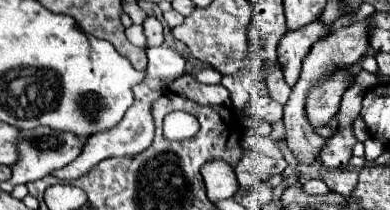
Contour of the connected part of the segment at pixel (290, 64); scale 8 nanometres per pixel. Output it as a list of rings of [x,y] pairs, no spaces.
[[[319,21],[309,23],[307,27],[301,27],[299,31],[287,31],[285,37],[279,41],[279,65],[283,69],[283,77],[289,87],[293,87],[299,81],[301,75],[301,63],[309,55],[315,41],[319,41],[323,35],[323,25]]]

